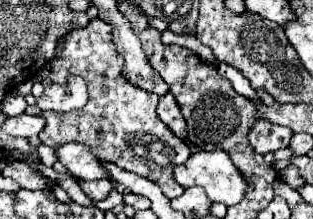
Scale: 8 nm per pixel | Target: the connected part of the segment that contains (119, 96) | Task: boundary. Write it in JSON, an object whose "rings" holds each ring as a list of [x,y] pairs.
{"rings":[[[91,18],[85,28],[71,30],[65,36],[63,54],[53,58],[51,68],[53,76],[50,79],[59,85],[65,85],[69,76],[81,76],[89,88],[89,102],[81,110],[63,114],[43,112],[36,105],[27,106],[26,114],[41,114],[47,120],[47,126],[39,134],[43,144],[51,148],[67,142],[87,144],[97,156],[101,156],[101,160],[109,160],[123,170],[153,180],[167,198],[183,194],[183,188],[173,180],[173,168],[183,164],[191,156],[191,150],[179,136],[173,136],[173,132],[169,132],[165,122],[157,116],[155,108],[159,96],[135,88],[121,76],[123,60],[111,44],[111,28],[101,18]]]}

